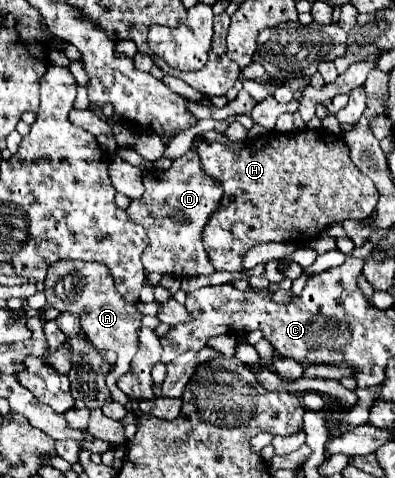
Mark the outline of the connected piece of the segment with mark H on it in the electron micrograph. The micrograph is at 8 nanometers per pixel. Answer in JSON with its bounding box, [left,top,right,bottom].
[197,128,377,272]

